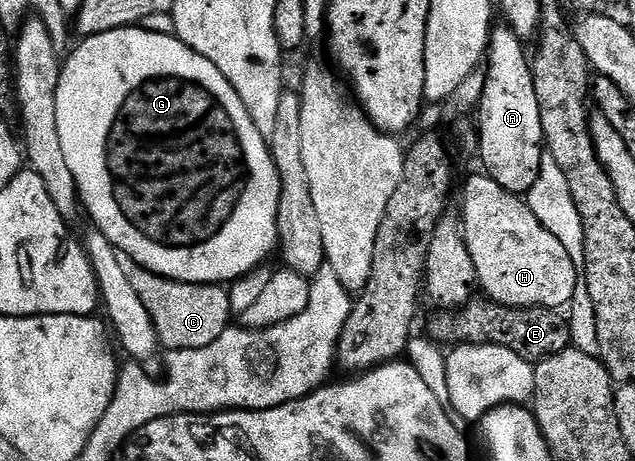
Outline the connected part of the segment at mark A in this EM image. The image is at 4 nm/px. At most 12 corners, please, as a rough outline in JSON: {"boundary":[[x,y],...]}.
{"boundary":[[490,32],[476,108],[485,174],[526,195],[545,150],[523,40]]}

